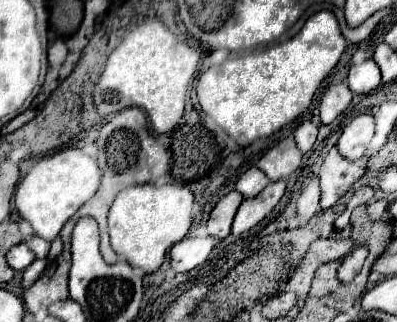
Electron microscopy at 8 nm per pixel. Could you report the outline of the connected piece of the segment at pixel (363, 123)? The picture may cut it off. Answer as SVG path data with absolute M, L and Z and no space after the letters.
M359 115L345 127L343 135L337 141L337 151L341 153L341 157L357 161L365 153L369 141L373 139L373 133L375 119L371 115Z

